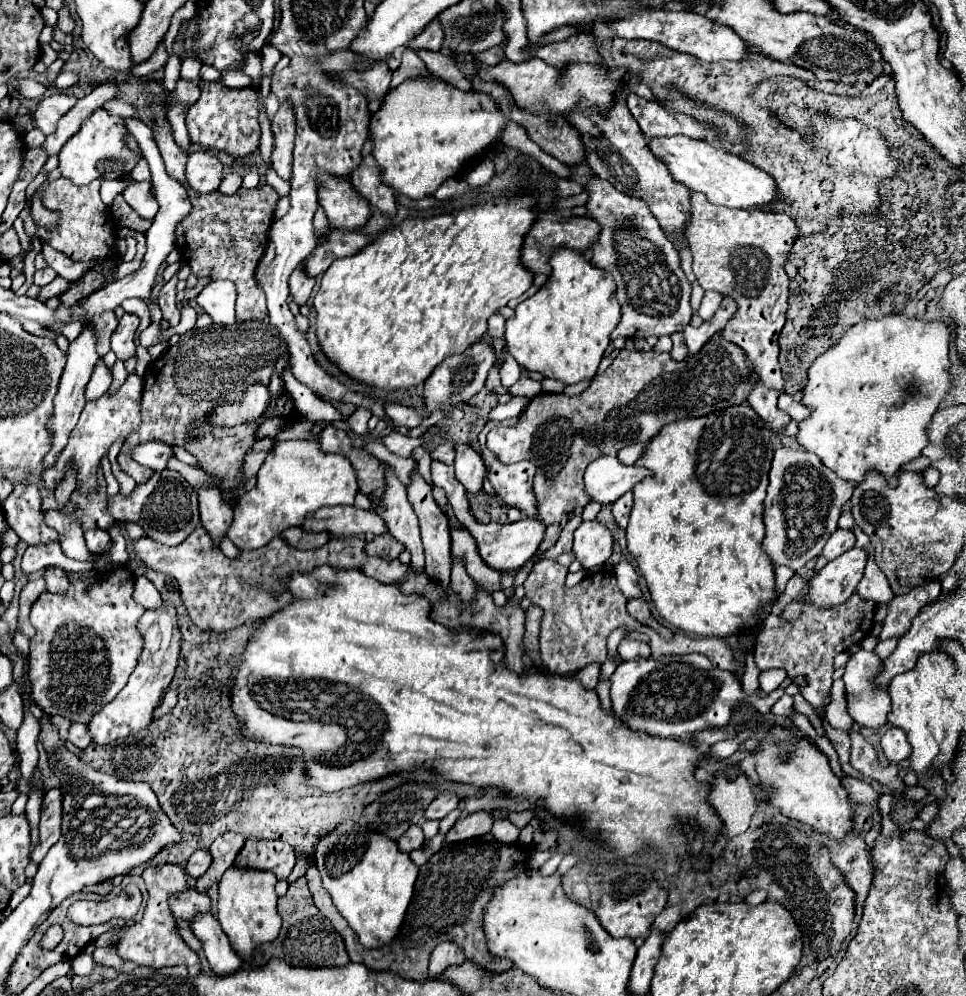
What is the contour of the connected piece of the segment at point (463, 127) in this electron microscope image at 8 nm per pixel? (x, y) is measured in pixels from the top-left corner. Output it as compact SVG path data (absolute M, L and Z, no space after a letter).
M432 74L412 78L392 90L370 120L374 158L384 168L386 184L398 194L420 200L430 196L446 178L456 176L470 158L496 144L504 120L504 114L486 94L462 92Z

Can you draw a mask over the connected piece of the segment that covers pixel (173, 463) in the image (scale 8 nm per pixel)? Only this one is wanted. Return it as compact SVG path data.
M170 458L168 464L166 464L166 468L168 468L168 470L178 470L192 486L202 486L202 484L206 484L206 482L218 486L218 480L210 478L206 472L202 472L202 470L196 468L196 466L188 466L188 464L184 464L184 462L176 460L176 458Z

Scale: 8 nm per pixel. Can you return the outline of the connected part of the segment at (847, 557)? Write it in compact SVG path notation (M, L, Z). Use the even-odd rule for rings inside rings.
M850 548L836 560L830 560L812 580L810 580L810 600L814 604L842 604L856 590L862 580L868 552L864 548Z

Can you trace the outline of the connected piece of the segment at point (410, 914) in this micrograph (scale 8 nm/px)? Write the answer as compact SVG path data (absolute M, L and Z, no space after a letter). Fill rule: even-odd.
M490 834L480 836L476 840L466 840L458 844L444 844L440 852L436 852L418 874L418 880L414 884L414 898L406 910L406 918L400 926L400 932L396 934L396 940L392 940L388 946L382 946L378 950L364 948L354 930L346 924L346 920L338 914L334 908L328 892L320 884L318 870L314 866L314 858L308 856L308 870L306 880L310 894L314 898L316 908L334 924L334 928L342 934L350 962L366 964L370 970L392 970L402 978L410 980L428 980L428 960L432 950L442 942L454 942L464 952L466 960L478 964L480 968L488 972L506 972L512 968L512 960L490 960L490 954L486 952L486 938L482 932L482 910L486 908L494 886L510 880L510 876L518 874L516 862L500 860L500 842L496 842Z

